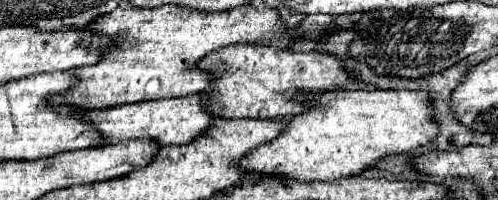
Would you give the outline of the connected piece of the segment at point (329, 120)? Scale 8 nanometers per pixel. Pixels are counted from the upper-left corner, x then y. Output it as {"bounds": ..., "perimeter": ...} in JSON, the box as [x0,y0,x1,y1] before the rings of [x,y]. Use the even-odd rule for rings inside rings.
{"bounds":[241,90,439,180],"perimeter":[[[335,90],[325,92],[313,100],[309,112],[291,118],[289,128],[275,140],[255,148],[241,164],[255,174],[267,176],[287,176],[295,180],[341,180],[359,176],[363,170],[373,168],[379,160],[395,154],[413,152],[431,144],[439,136],[439,122],[435,120],[433,94],[425,90]]]}

